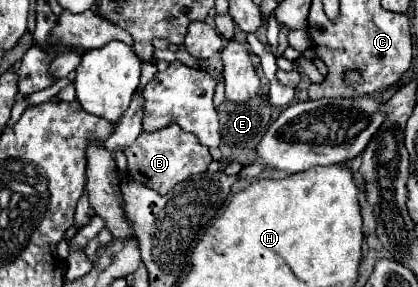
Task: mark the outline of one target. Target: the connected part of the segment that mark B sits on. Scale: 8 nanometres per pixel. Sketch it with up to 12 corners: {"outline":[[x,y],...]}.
{"outline":[[175,124],[125,150],[129,180],[159,194],[205,172],[209,150]]}

